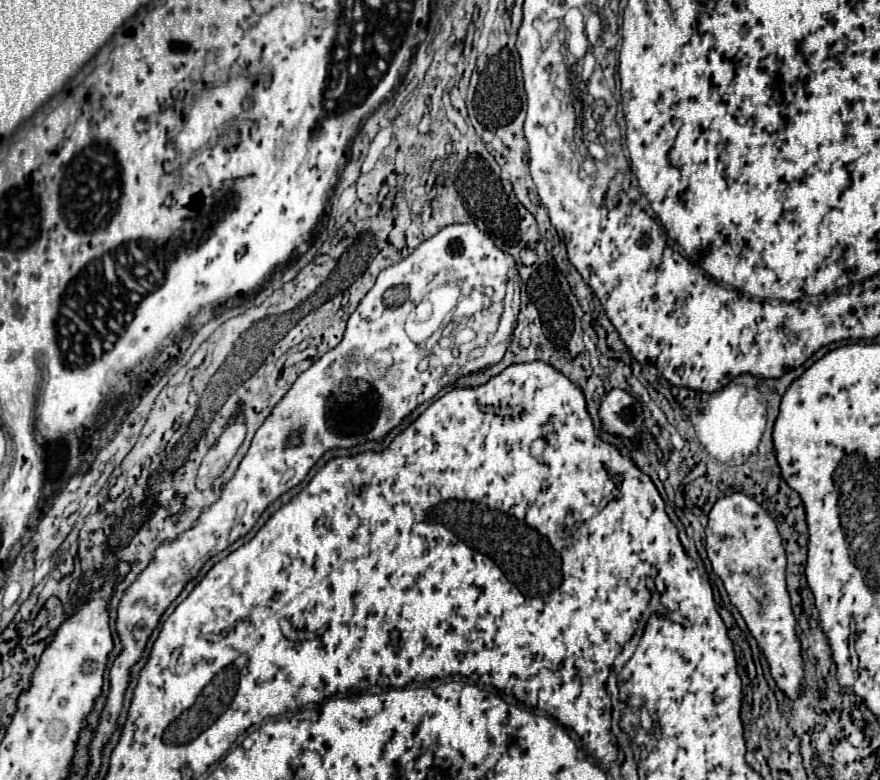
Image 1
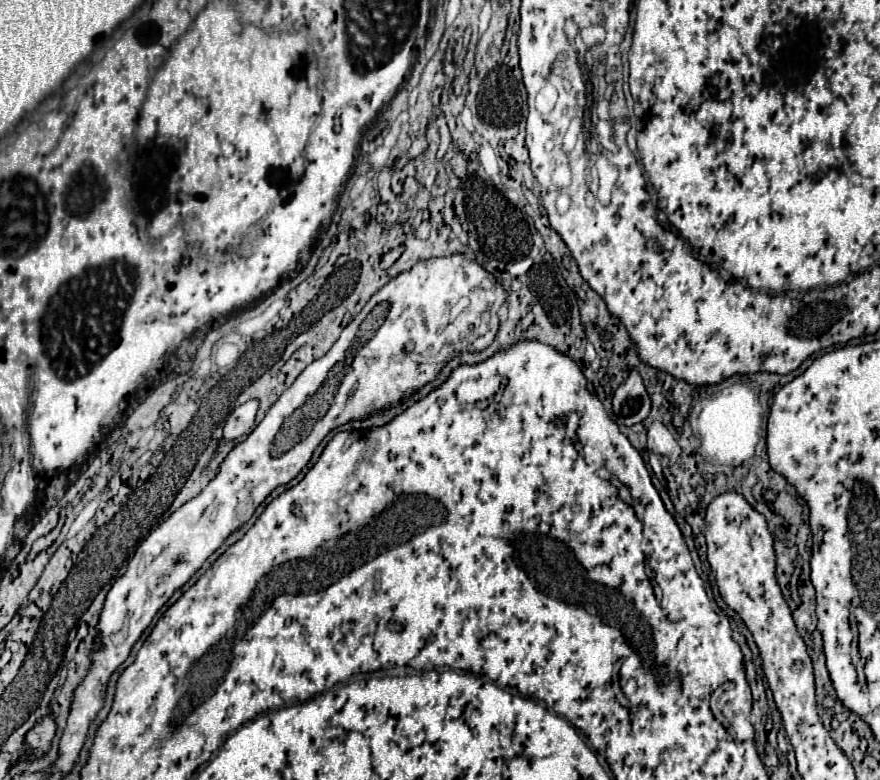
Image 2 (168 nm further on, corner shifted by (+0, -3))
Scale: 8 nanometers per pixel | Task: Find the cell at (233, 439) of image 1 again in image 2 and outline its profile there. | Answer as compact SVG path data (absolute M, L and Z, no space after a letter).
M247 400L247 402L241 404L239 408L235 408L235 410L229 414L227 422L225 422L223 436L225 436L227 440L231 440L231 438L237 438L237 436L249 434L251 428L253 428L257 410L259 410L259 400Z

